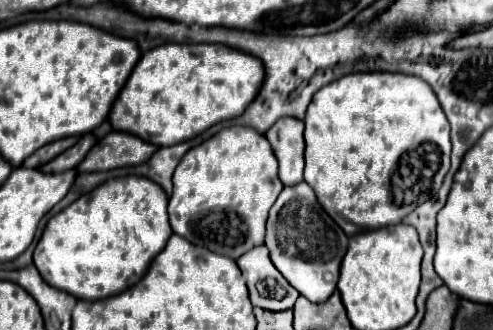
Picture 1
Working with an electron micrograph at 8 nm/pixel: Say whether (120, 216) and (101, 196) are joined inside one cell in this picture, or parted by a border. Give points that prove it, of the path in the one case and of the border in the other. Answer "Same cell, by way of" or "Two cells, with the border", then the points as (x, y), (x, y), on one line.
Same cell, by way of (112, 206)

